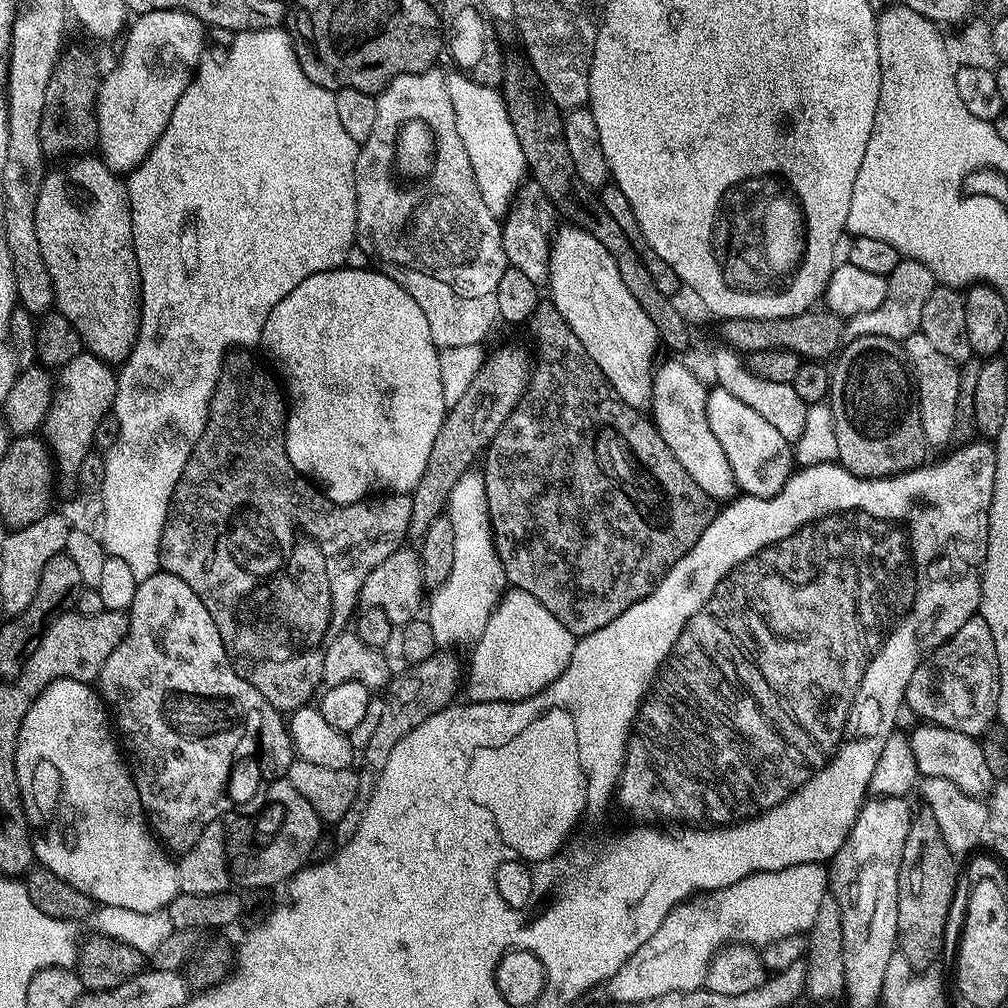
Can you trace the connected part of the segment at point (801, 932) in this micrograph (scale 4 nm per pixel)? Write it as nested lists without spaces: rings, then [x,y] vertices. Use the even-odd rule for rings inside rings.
[[[823,863],[799,864],[798,866],[786,866],[782,870],[774,870],[773,872],[755,872],[738,882],[734,882],[734,886],[726,886],[725,888],[719,888],[717,892],[705,892],[683,900],[681,904],[674,906],[674,910],[670,910],[670,914],[666,914],[666,922],[662,922],[662,926],[658,926],[658,930],[654,930],[654,934],[650,934],[650,938],[646,938],[646,942],[642,942],[642,946],[638,946],[638,950],[634,950],[634,954],[630,954],[627,962],[606,981],[609,1001],[616,1003],[617,1000],[617,1005],[623,1006],[626,1002],[653,1000],[666,994],[692,992],[695,988],[705,987],[708,978],[708,965],[716,959],[721,950],[727,949],[729,946],[763,946],[779,940],[786,940],[791,936],[804,936],[814,926],[814,917],[818,915],[818,905],[821,904],[824,896],[829,895],[829,892],[828,868]]]

